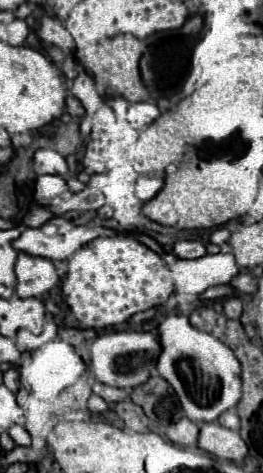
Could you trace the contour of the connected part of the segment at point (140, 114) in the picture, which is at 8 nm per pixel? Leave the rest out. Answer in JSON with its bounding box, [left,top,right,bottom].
[126,101,160,131]

